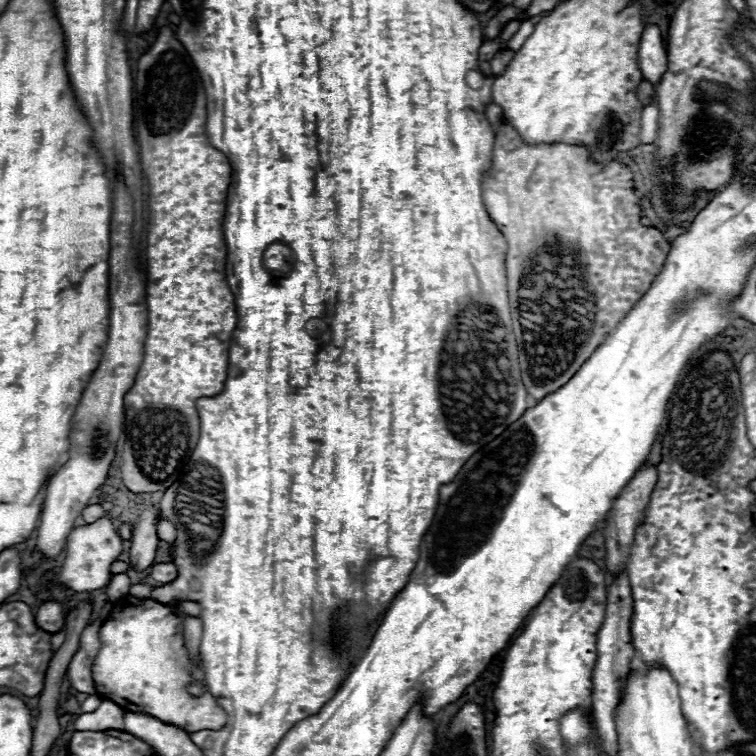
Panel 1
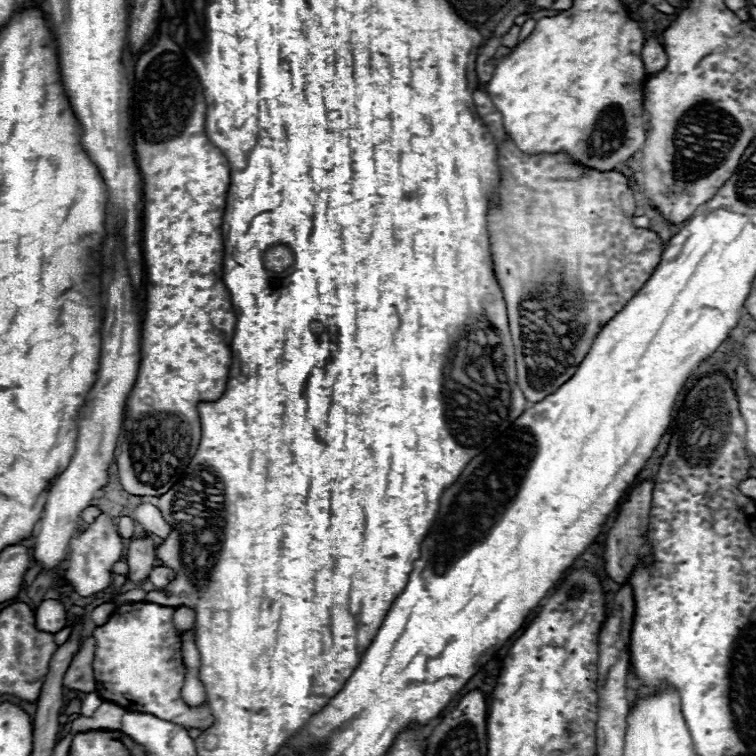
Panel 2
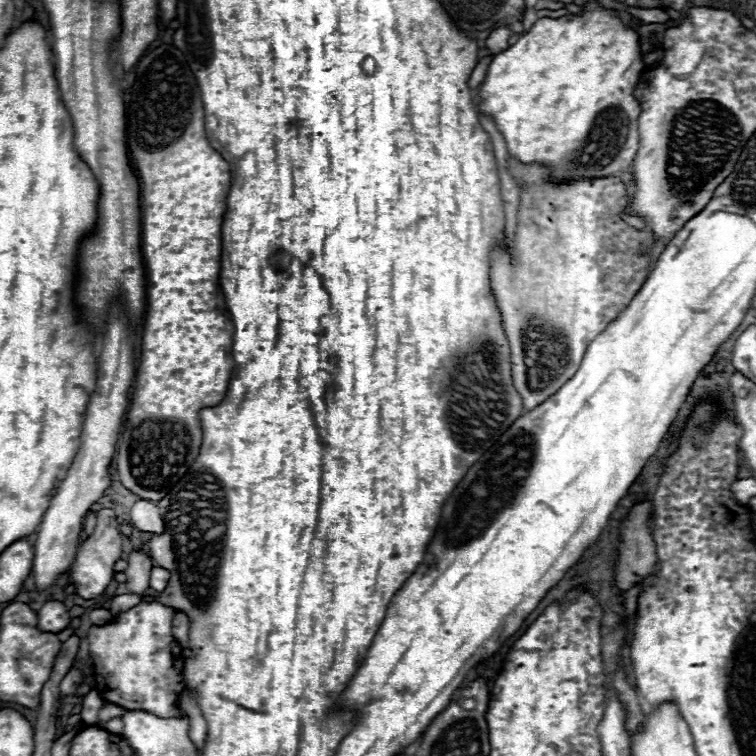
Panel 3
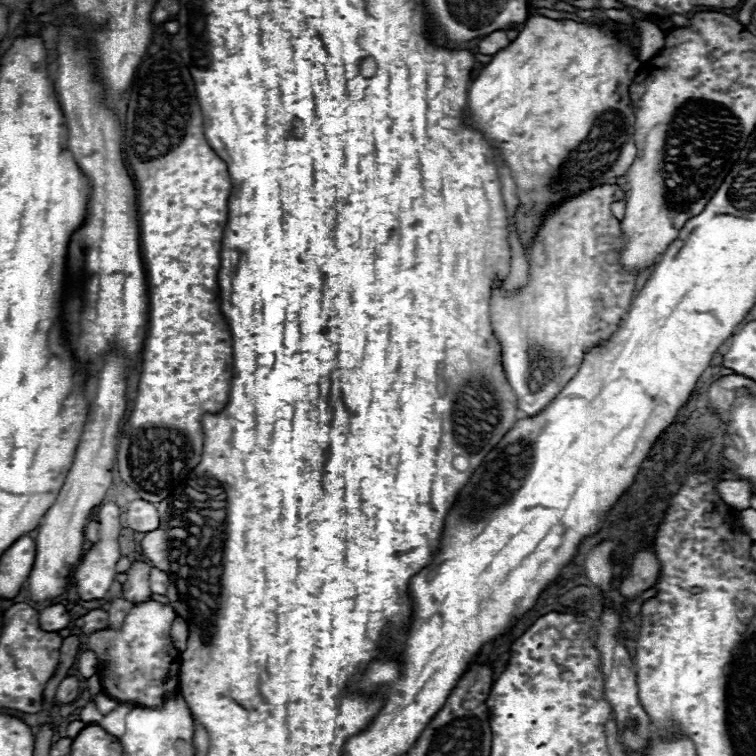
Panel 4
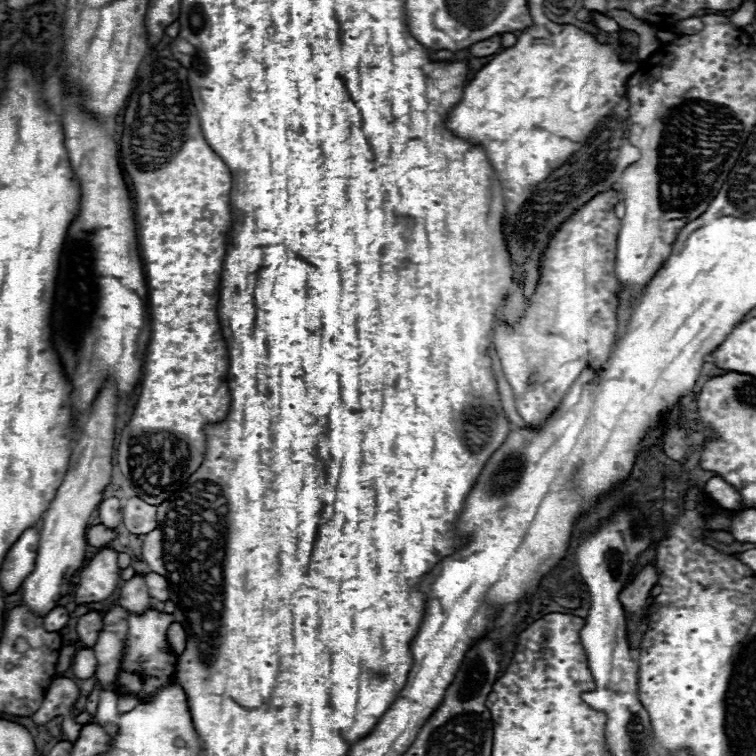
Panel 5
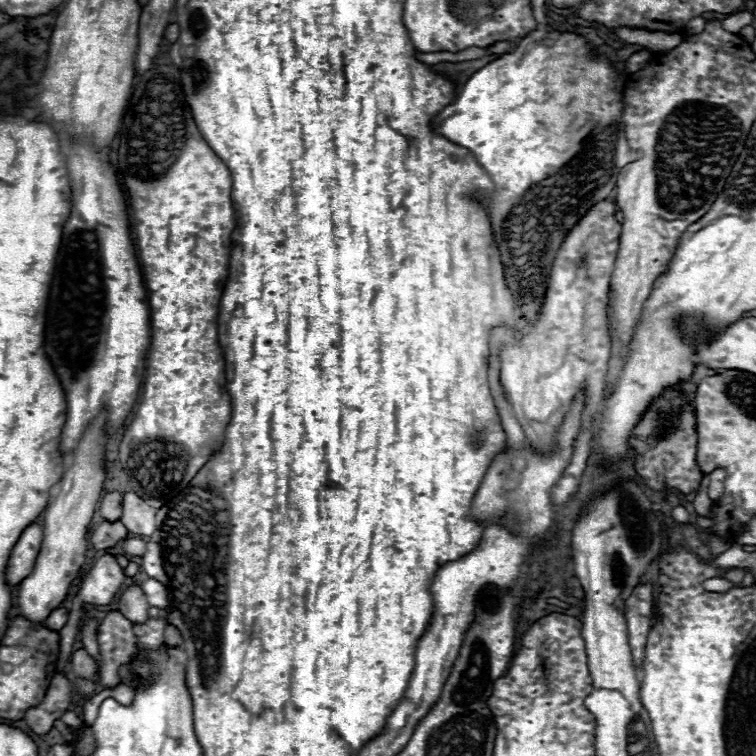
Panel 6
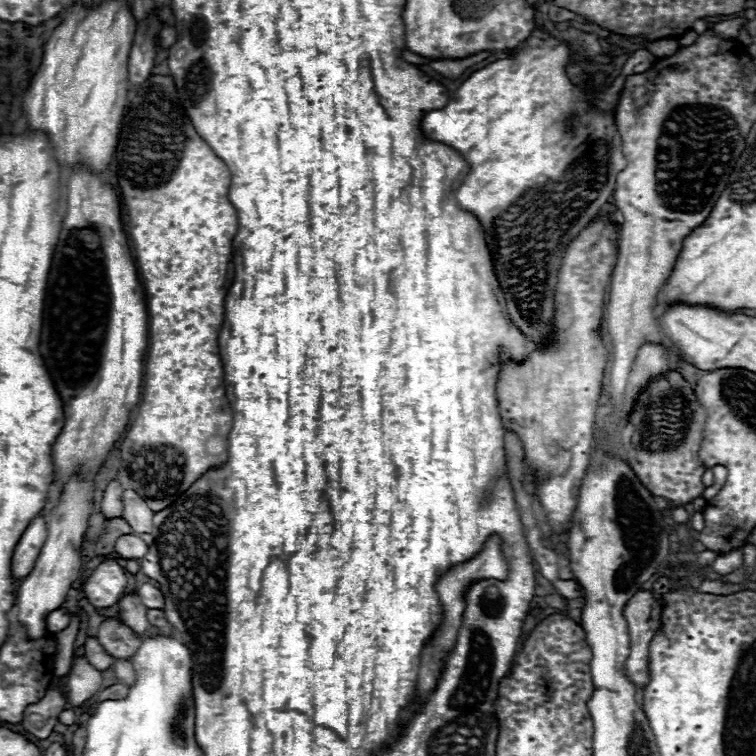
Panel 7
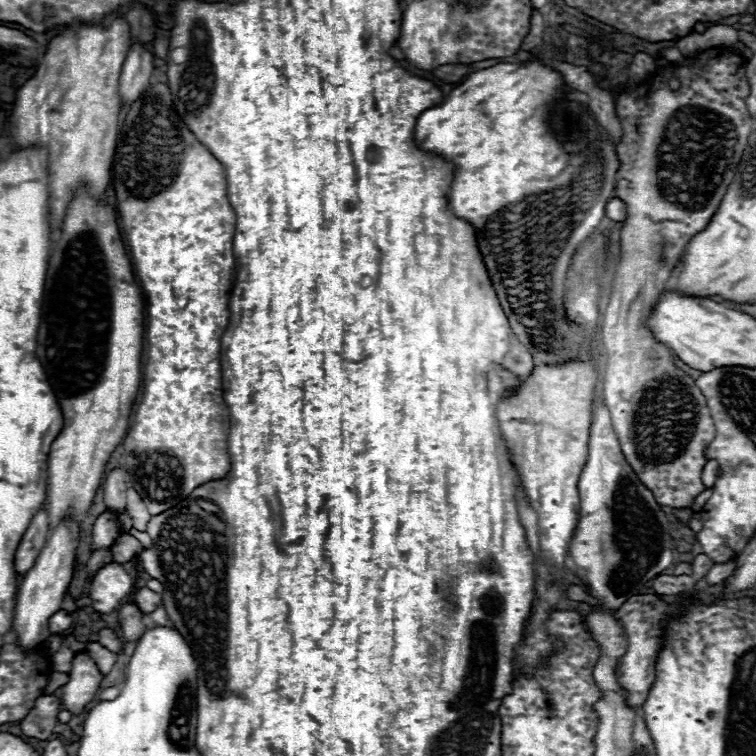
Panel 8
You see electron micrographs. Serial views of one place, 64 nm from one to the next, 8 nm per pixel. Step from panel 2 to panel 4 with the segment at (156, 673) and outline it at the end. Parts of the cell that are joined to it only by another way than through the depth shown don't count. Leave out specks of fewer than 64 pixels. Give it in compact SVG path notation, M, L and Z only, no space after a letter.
M148 600L140 606L134 606L118 630L104 628L90 634L88 648L98 660L102 694L132 706L160 708L168 694L178 692L180 652L170 638L170 626L174 618L176 612L170 606Z

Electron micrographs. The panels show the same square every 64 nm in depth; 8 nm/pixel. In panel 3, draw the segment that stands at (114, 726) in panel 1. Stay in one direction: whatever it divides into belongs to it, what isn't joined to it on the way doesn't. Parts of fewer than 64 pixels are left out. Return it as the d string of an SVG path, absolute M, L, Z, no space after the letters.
M106 704L106 706L102 706L100 708L100 712L98 712L98 722L94 724L94 726L106 726L106 722L108 720L112 720L112 718L118 718L118 716L122 716L126 710L122 708L122 706L116 706L116 704Z

